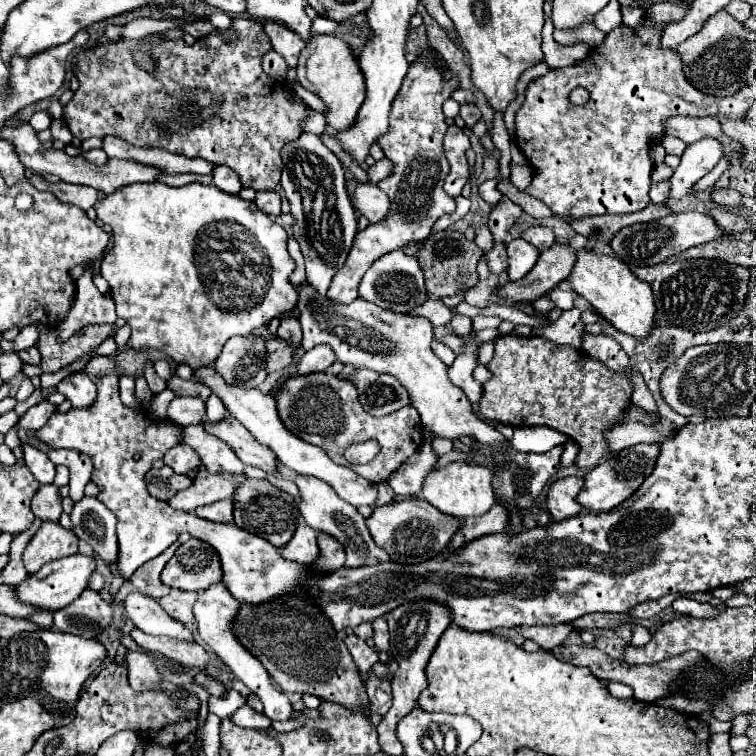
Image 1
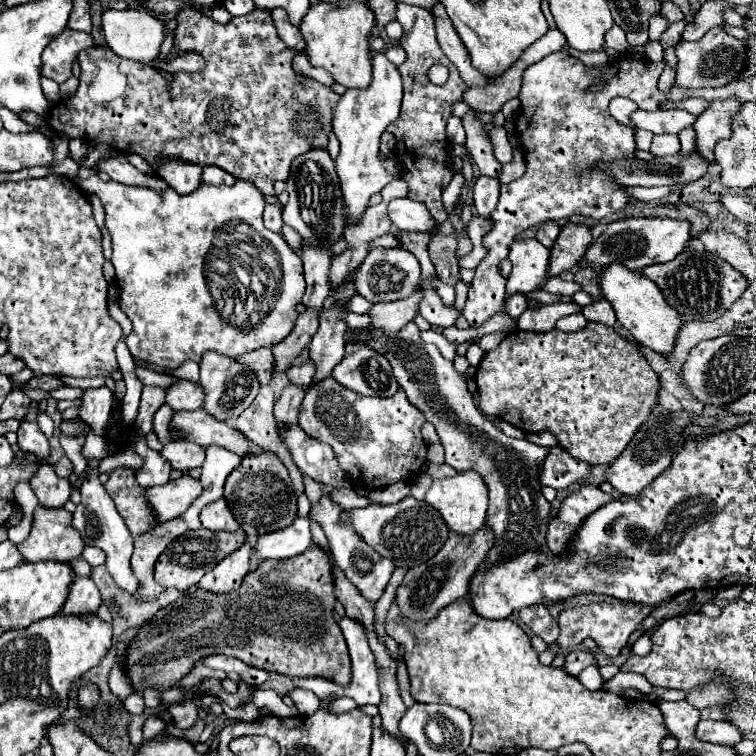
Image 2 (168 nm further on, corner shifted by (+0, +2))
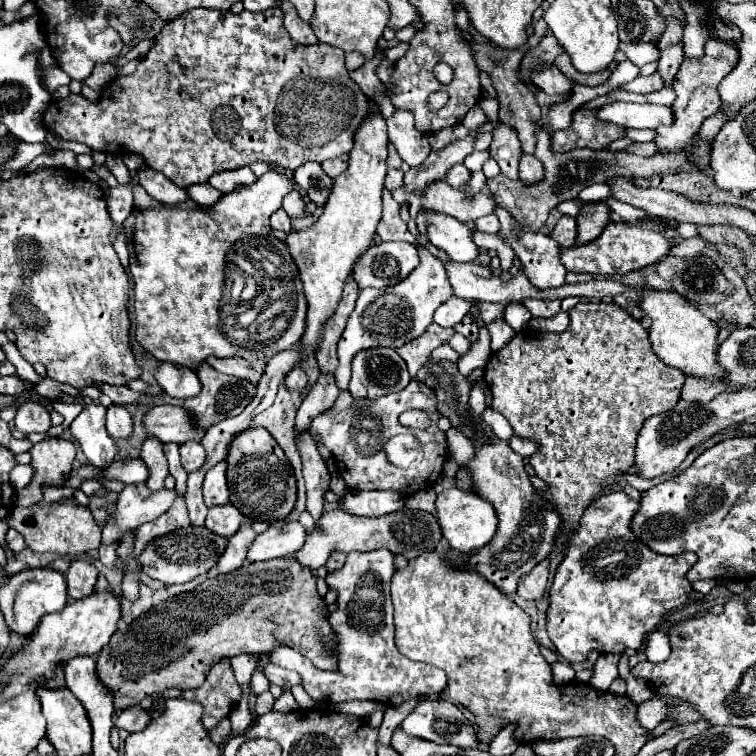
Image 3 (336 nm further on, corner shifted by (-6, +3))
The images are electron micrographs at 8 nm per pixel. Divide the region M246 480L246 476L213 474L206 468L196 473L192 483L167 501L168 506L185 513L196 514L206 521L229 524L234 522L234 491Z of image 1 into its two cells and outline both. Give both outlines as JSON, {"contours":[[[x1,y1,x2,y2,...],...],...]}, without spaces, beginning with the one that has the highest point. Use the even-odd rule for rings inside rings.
{"contours":[[[206,468,196,473,192,483,180,490,167,501,168,506,178,511,192,513,197,507,210,505,223,499,231,499,234,491,246,480,246,476,231,474,213,474]],[[232,498,197,507,193,512,198,517,206,519,206,521,213,521,214,523,229,524,234,522]]]}

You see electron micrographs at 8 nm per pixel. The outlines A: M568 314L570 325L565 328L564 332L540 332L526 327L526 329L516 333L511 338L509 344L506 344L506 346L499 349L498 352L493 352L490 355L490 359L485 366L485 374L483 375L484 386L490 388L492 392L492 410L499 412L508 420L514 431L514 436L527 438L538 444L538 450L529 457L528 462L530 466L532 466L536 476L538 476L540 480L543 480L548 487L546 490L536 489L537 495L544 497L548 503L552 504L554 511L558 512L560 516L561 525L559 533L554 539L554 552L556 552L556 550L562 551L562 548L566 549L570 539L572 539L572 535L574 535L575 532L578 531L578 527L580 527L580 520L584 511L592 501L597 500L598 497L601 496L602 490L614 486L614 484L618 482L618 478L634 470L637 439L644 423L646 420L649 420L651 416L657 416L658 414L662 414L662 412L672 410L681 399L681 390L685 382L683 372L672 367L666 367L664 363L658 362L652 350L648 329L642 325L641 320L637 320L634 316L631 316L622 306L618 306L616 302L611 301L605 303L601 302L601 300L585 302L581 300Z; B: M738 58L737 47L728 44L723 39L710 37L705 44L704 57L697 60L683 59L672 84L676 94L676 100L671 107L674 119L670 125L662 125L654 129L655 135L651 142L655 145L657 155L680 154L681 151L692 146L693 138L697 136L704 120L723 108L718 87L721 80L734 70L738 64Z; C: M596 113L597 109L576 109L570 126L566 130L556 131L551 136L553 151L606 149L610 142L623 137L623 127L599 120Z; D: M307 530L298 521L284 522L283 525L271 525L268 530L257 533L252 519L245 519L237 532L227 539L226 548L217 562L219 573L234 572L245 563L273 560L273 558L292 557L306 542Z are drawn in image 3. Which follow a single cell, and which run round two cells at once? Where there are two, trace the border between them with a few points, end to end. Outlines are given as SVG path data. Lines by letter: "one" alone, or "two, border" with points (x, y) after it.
A: one
B: one
C: one
D: two, border (257, 533), (246, 548), (245, 562)

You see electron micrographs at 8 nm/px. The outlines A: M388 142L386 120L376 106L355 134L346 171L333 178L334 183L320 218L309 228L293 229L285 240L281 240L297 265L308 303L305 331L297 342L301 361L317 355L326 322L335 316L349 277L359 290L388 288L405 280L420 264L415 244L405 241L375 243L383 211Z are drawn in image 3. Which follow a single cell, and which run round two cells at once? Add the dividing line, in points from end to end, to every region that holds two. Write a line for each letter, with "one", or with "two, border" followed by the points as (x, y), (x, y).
A: two, border (375, 244), (353, 265), (350, 273), (351, 276)

